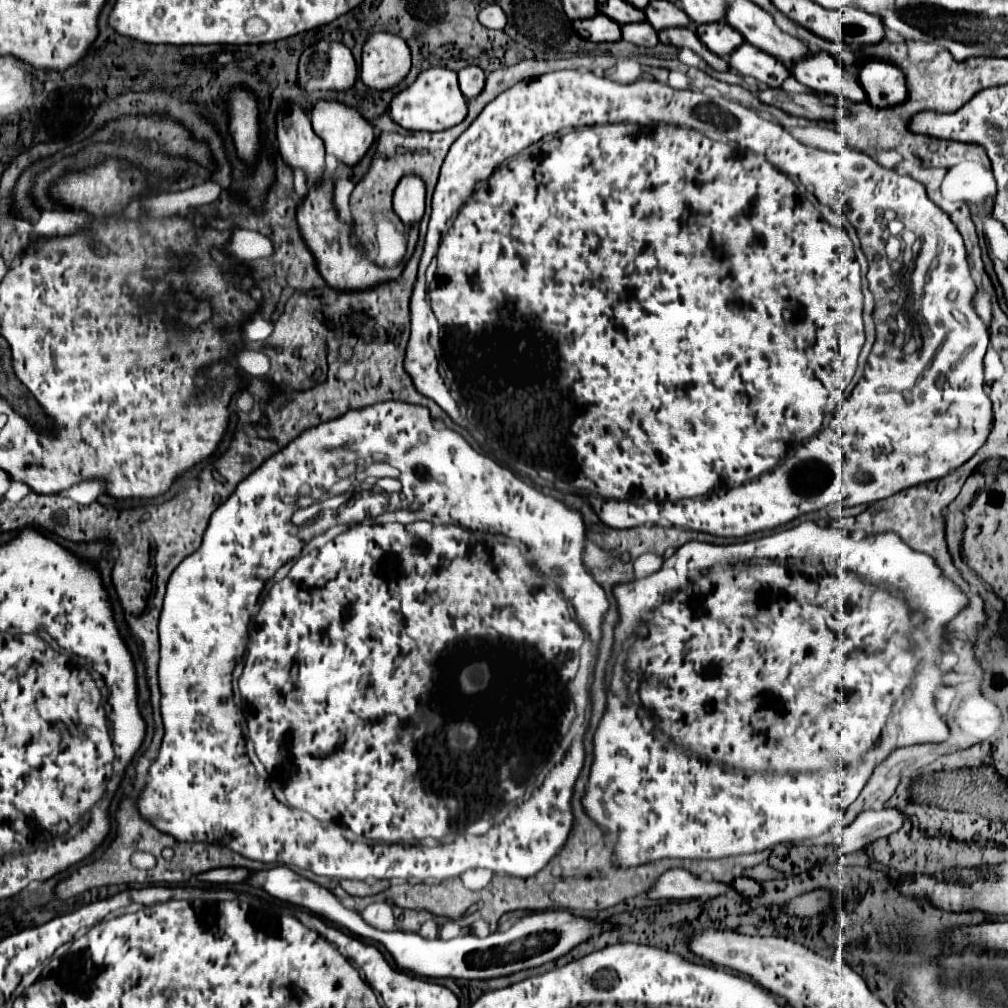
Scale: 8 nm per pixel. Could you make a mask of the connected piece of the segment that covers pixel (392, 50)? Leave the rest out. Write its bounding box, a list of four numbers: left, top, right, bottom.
[361,32,411,92]

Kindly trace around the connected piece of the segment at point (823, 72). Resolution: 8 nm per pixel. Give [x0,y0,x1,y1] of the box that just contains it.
[791,52,867,102]

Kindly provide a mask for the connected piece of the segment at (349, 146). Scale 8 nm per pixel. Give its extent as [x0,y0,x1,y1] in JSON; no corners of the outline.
[311,100,375,166]

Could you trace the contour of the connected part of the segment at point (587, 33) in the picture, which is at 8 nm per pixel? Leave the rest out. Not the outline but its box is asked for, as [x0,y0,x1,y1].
[573,16,621,42]

